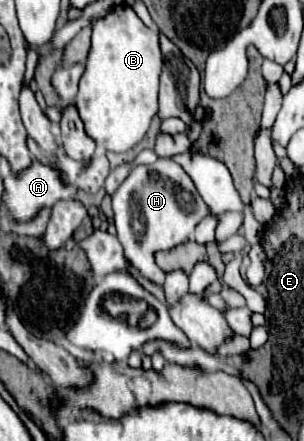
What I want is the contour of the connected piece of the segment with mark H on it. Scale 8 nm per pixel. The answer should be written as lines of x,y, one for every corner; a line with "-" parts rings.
157,158
155,164
135,166
129,178
113,194
113,218
117,226
117,238
125,248
125,256
145,278
153,280
155,284
163,284
165,272
155,264
153,254
189,240
199,220
209,214
191,178
175,174
173,160

